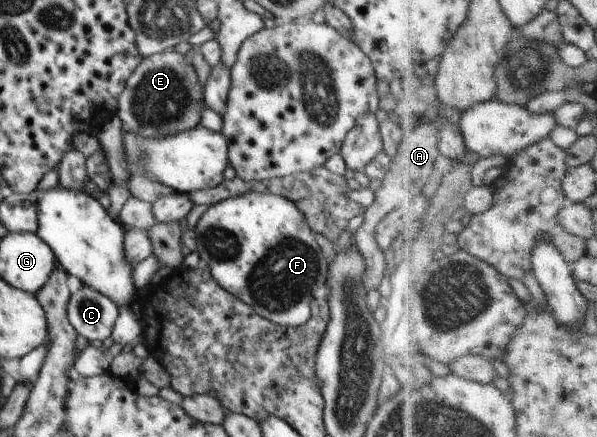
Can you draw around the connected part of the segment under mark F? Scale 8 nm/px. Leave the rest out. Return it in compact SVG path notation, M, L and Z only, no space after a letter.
M248 192L209 207L193 229L200 260L205 261L213 280L225 292L277 326L298 327L310 319L313 289L325 285L329 260L325 259L303 213L293 201L278 194Z

